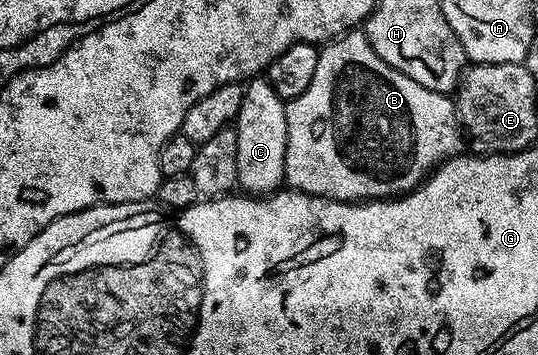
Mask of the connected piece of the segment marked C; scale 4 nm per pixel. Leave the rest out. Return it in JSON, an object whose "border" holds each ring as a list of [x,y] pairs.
{"border":[[[265,78],[246,81],[241,110],[233,125],[237,134],[238,187],[252,196],[266,196],[284,183],[287,149],[287,104]]]}

